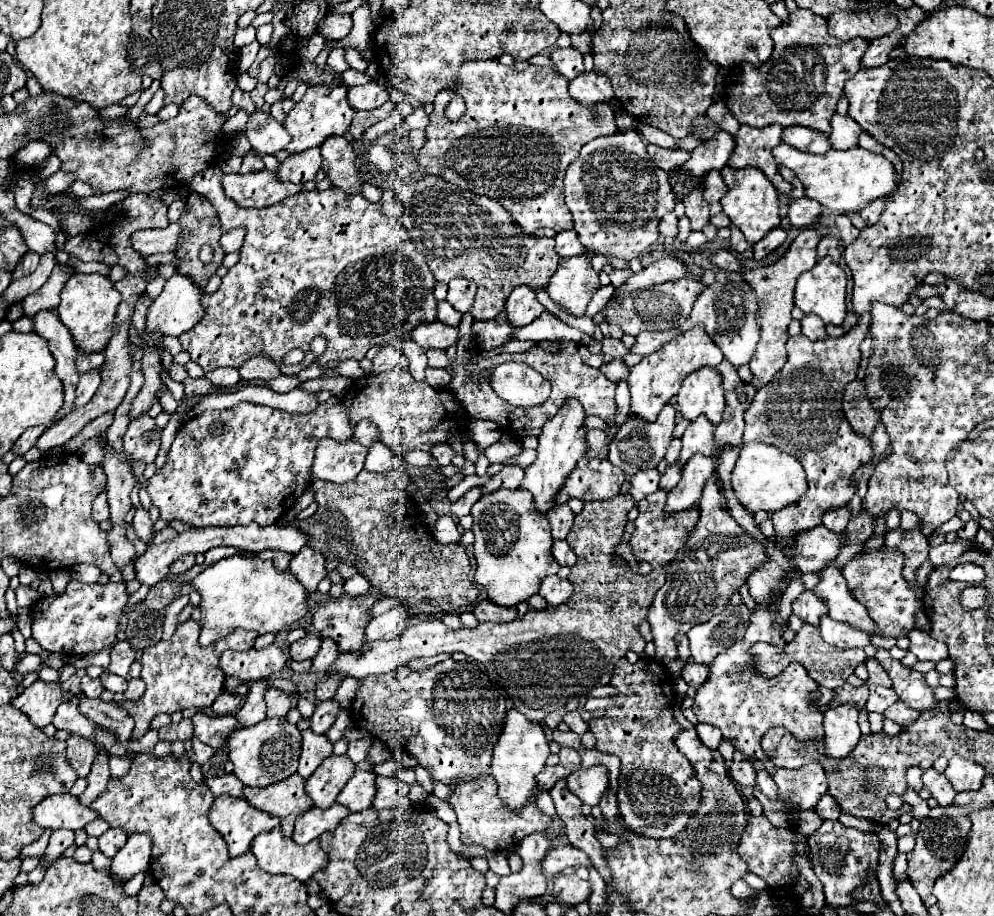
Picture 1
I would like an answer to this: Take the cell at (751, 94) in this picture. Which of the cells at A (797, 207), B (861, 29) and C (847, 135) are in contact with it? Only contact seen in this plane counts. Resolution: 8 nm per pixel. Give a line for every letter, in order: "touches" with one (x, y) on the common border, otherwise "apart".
A: apart
B: touches (843, 39)
C: touches (830, 123)

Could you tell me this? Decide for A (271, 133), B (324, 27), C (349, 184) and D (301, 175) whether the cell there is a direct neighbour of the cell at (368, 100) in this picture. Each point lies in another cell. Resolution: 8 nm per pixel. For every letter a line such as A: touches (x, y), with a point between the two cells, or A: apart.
A: apart
B: apart
C: apart
D: apart

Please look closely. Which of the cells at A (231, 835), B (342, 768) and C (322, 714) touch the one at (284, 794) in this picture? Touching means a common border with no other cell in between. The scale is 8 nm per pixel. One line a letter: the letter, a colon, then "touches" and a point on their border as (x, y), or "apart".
A: touches (263, 811)
B: touches (307, 793)
C: apart

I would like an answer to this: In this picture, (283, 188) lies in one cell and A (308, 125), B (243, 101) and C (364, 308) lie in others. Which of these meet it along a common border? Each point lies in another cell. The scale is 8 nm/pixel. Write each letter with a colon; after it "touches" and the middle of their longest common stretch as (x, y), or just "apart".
A: apart
B: apart
C: touches (252, 207)

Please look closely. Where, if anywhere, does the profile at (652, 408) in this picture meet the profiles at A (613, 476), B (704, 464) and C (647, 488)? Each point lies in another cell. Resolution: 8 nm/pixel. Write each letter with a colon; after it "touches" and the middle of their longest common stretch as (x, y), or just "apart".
A: apart
B: apart
C: apart

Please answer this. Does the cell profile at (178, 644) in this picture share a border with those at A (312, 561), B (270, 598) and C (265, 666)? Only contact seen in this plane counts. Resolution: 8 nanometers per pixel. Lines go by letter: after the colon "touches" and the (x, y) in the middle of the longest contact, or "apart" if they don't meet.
A: apart
B: touches (223, 636)
C: touches (228, 649)

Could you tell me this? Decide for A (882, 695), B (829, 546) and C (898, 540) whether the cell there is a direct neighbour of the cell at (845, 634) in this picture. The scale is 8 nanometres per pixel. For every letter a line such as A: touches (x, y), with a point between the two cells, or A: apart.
A: apart
B: apart
C: apart

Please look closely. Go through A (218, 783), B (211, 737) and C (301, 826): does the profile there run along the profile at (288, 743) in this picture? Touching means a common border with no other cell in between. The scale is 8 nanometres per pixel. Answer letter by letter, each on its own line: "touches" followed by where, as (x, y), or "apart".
A: touches (239, 779)
B: touches (230, 734)
C: apart

